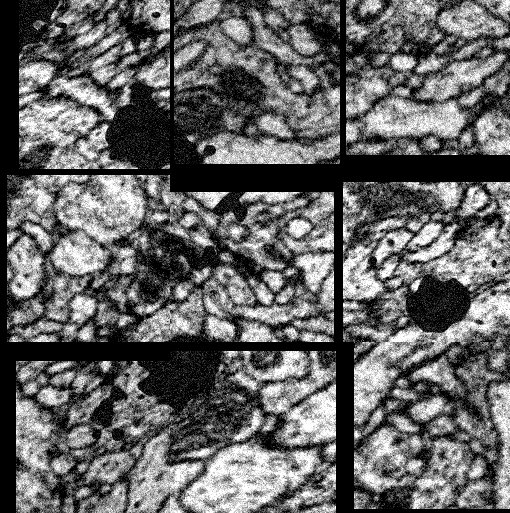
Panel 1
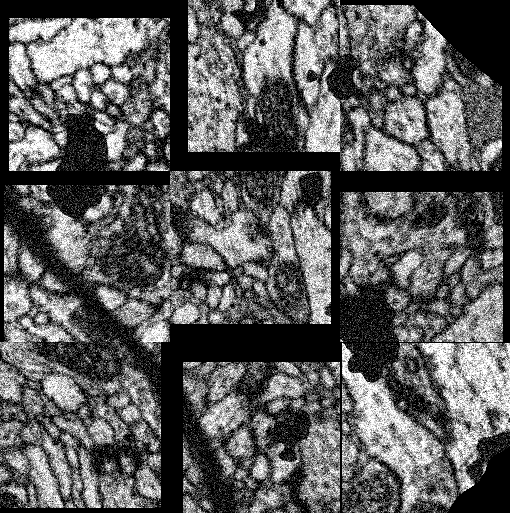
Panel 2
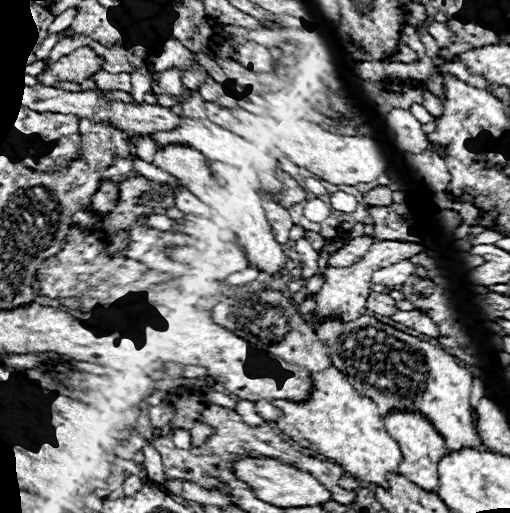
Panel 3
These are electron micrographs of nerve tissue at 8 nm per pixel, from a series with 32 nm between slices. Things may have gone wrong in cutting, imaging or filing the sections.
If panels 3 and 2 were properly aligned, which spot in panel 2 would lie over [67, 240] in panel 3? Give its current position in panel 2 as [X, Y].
[324, 503]

